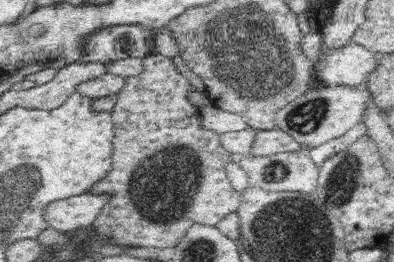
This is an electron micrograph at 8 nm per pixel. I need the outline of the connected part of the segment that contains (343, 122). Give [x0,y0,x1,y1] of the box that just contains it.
[275,81,372,151]

